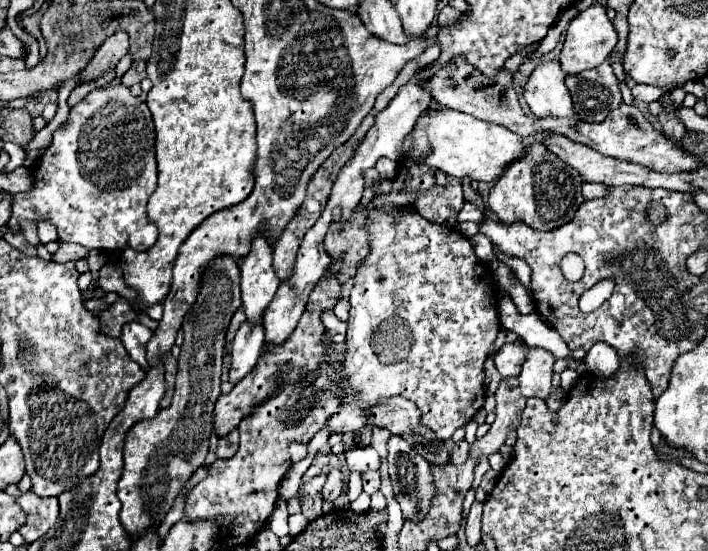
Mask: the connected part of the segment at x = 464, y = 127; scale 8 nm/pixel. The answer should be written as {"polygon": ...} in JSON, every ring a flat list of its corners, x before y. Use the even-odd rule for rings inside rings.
{"polygon":[[430,106,402,142,402,154,428,154,428,150,432,150,432,154,424,158,428,166,436,166,458,178,470,176,478,182,496,182,504,168,524,154,524,148,522,136,504,130,502,126,472,118,470,114,448,110,446,106]]}

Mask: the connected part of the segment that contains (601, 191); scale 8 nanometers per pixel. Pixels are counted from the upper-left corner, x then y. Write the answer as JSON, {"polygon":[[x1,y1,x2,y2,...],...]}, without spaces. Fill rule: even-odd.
{"polygon":[[584,183,581,186,582,194,586,200,604,197,610,187,602,183]]}

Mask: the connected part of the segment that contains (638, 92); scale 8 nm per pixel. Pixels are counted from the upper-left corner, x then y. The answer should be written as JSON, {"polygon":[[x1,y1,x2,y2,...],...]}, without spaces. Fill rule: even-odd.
{"polygon":[[634,84,634,88,632,88,632,96,634,96,636,100,646,102,646,104,658,100,664,92,666,92,666,90,656,88,656,86,650,86,650,84]]}

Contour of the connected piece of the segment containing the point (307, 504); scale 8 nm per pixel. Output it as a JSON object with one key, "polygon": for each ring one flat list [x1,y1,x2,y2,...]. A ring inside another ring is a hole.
{"polygon":[[308,484,306,490,302,492,302,514,308,518,308,522,316,520,318,516,322,516,322,496,320,496,320,488]]}

